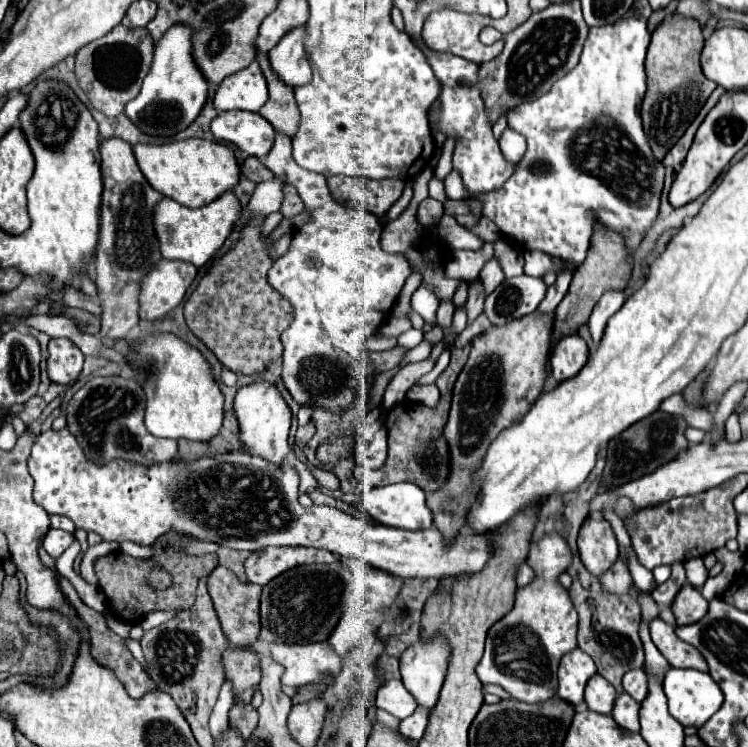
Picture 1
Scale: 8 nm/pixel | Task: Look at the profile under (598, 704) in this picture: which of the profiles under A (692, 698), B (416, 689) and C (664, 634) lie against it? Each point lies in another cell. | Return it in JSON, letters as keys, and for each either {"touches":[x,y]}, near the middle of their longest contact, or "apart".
{"A":"apart","B":"apart","C":"apart"}

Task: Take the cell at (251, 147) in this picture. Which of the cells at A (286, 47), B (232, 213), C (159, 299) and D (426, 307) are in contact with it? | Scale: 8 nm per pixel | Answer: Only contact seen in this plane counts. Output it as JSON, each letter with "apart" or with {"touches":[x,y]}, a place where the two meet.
{"A":"apart","B":"apart","C":"apart","D":"apart"}

